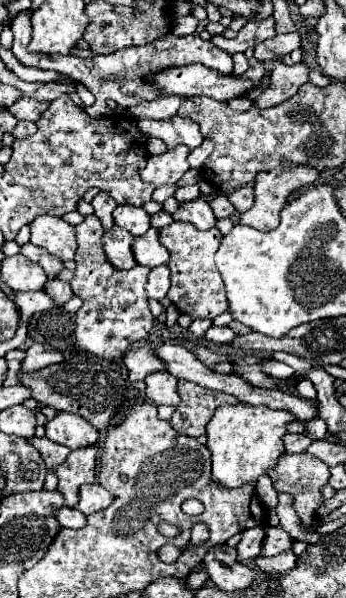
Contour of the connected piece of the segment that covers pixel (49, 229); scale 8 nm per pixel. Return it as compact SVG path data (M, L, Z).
M37 216L31 222L31 244L45 248L61 260L73 260L77 250L75 228L57 216Z

